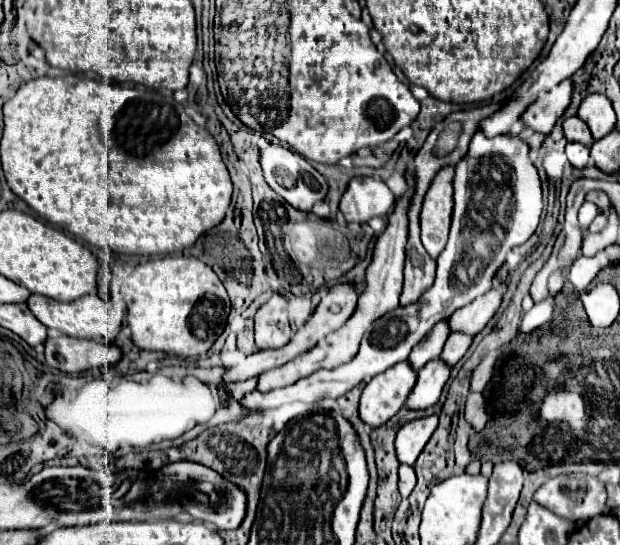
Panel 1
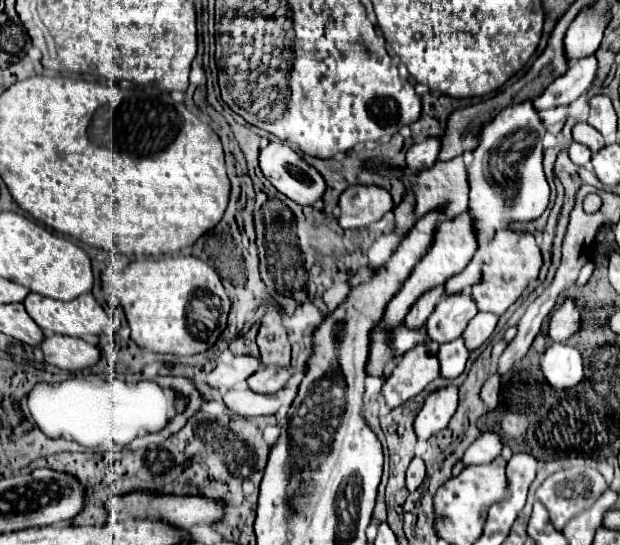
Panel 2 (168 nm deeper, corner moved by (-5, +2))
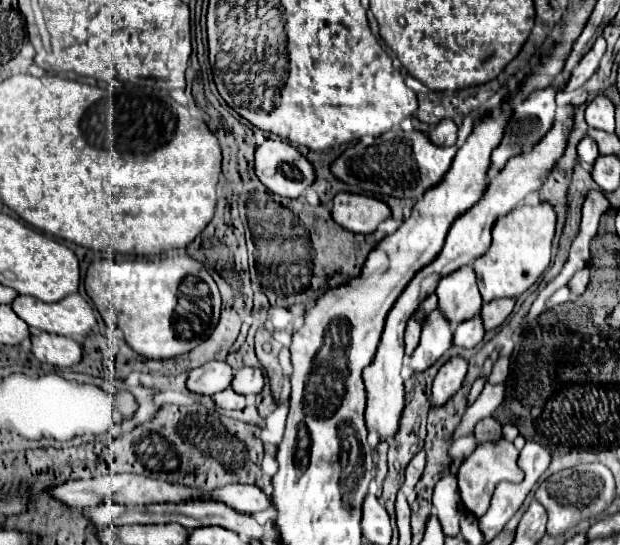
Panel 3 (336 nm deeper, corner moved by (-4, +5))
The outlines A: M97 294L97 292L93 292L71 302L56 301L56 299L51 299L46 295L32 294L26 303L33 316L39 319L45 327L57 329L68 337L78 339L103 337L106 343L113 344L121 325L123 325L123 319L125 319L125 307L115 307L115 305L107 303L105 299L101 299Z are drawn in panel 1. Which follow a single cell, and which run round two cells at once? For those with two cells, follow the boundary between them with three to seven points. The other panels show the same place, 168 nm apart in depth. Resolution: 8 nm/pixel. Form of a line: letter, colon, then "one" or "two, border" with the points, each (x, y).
A: one

